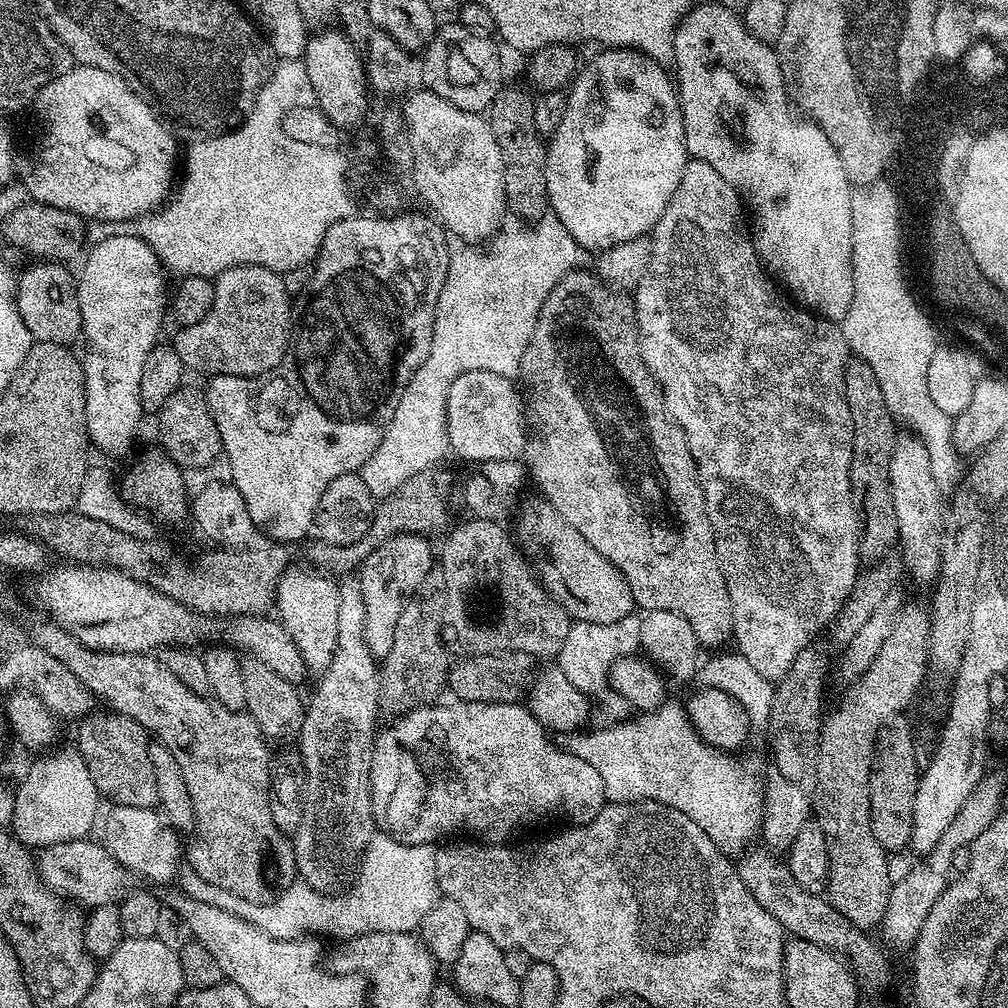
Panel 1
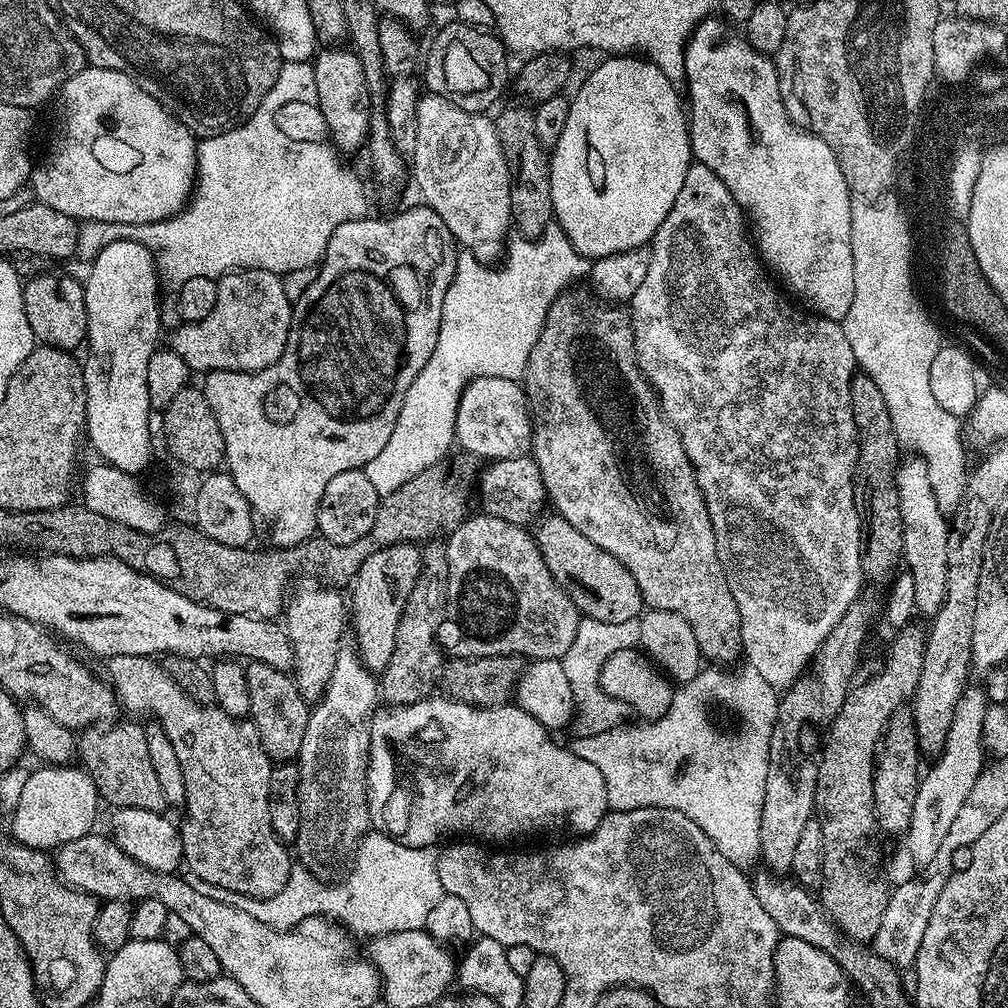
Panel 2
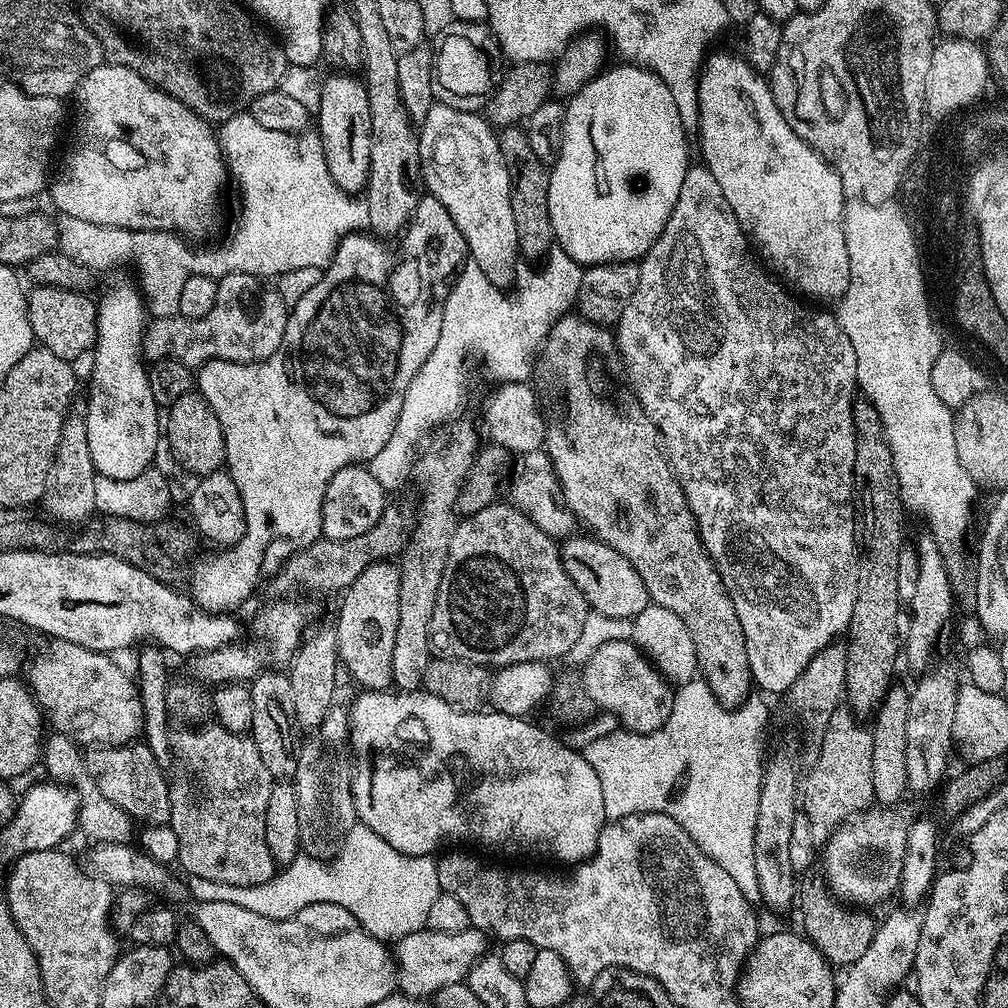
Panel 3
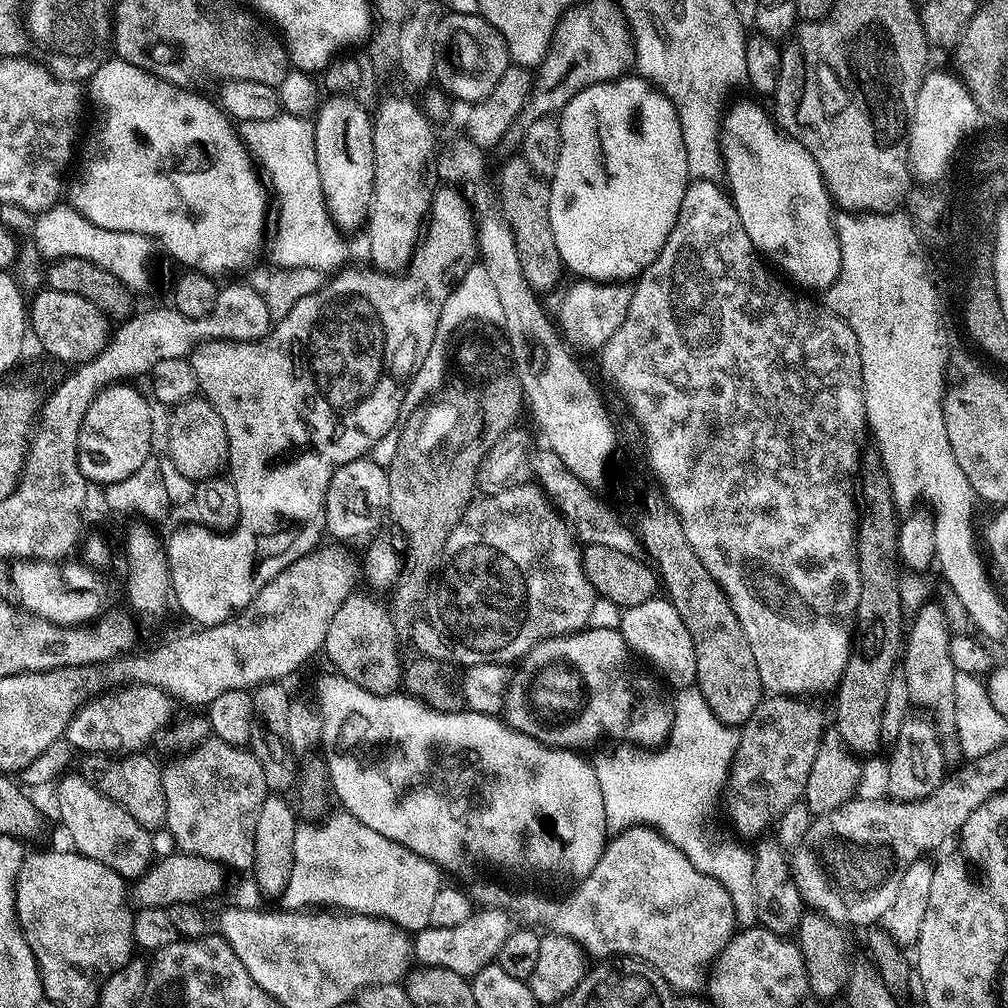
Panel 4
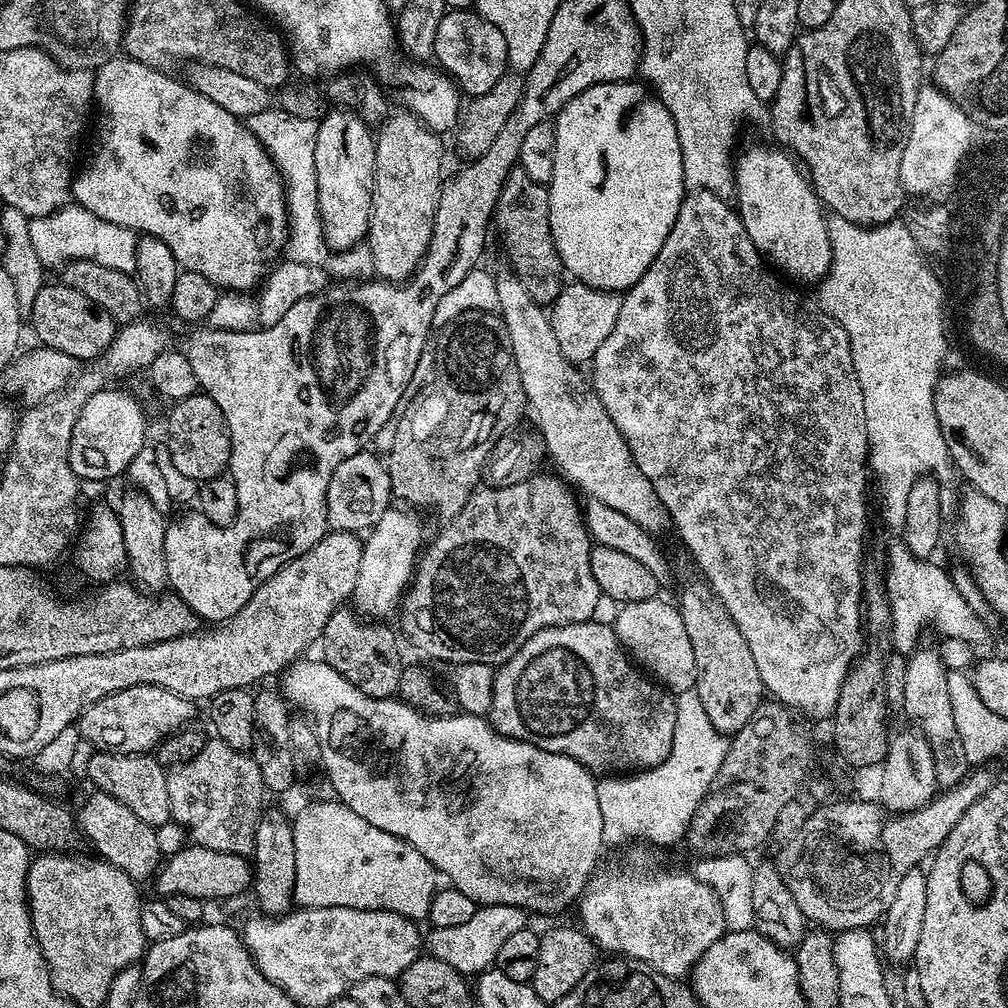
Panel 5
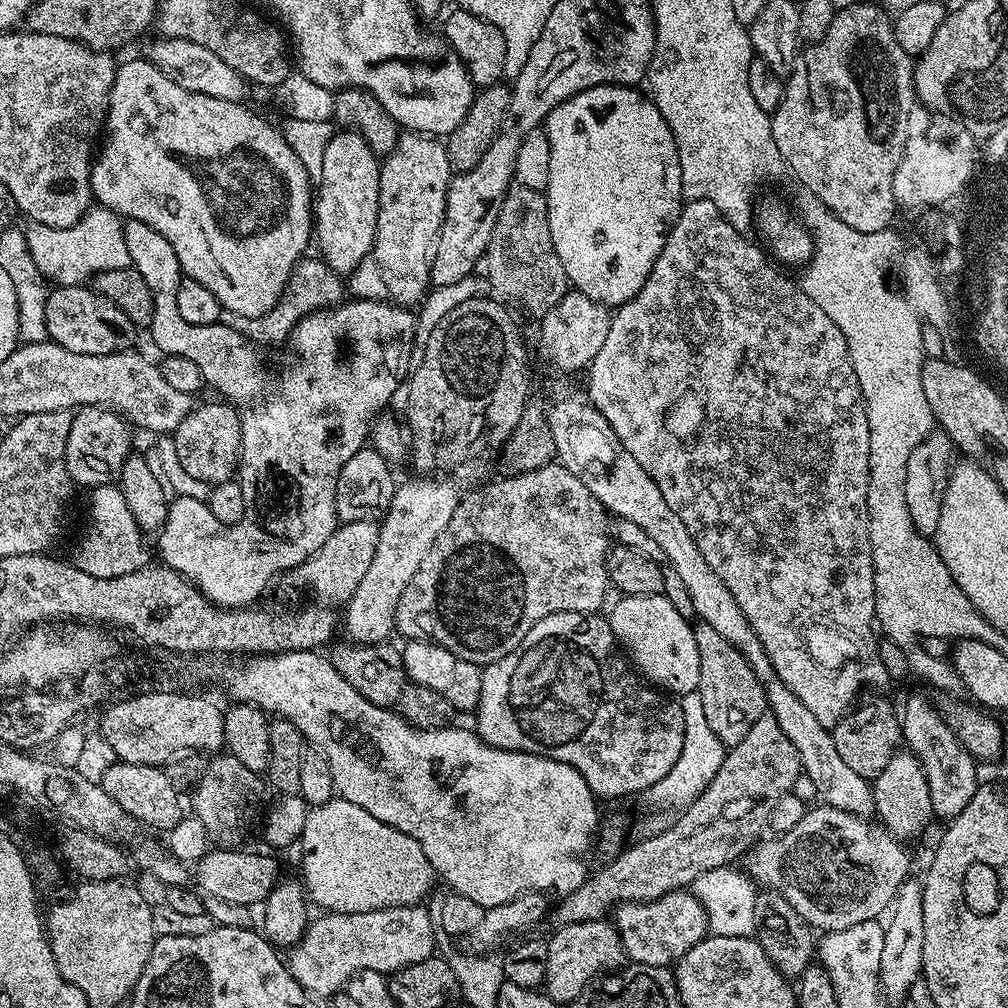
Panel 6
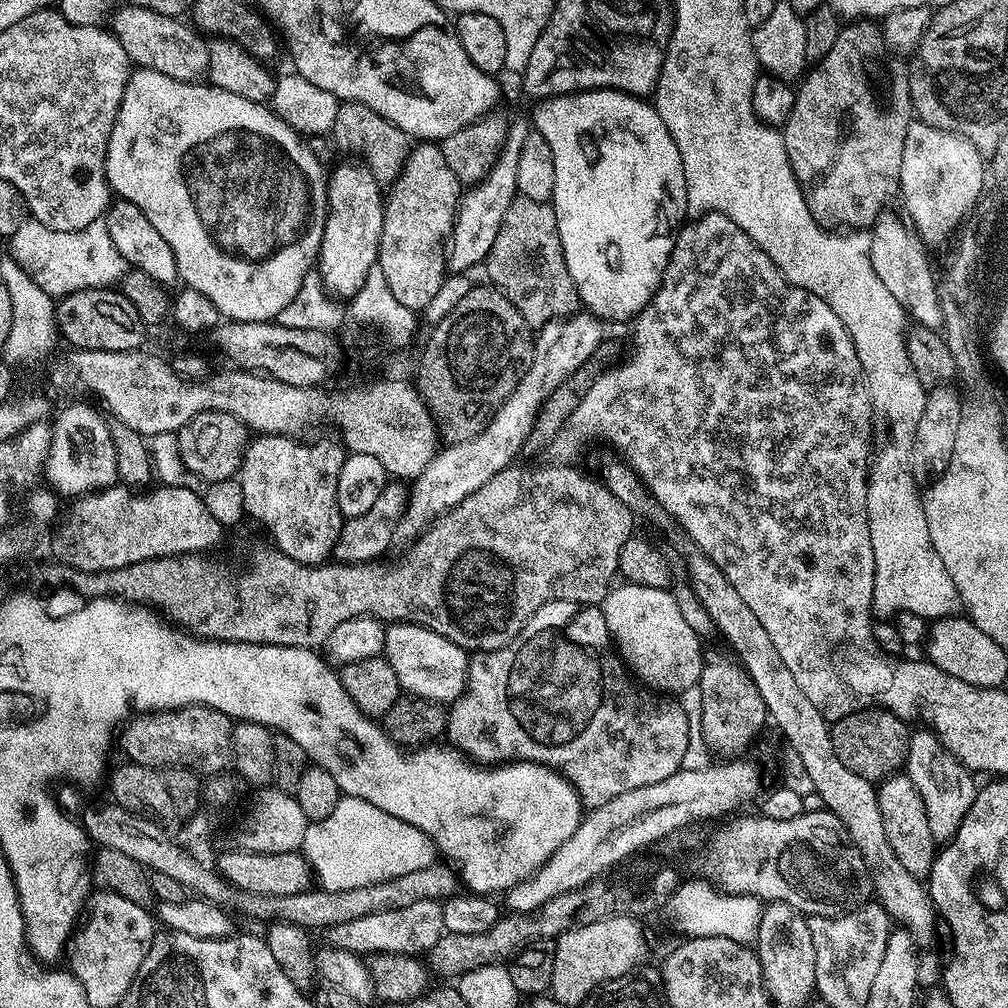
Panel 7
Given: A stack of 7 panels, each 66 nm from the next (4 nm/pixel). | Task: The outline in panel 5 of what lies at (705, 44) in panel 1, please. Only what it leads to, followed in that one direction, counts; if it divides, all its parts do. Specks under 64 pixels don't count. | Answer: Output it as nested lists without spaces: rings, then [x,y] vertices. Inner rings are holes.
[[[752,144],[735,157],[735,207],[746,234],[750,234],[750,242],[754,242],[765,261],[775,265],[785,277],[823,281],[832,270],[829,221],[824,220],[826,209],[796,157],[783,147],[775,147]]]

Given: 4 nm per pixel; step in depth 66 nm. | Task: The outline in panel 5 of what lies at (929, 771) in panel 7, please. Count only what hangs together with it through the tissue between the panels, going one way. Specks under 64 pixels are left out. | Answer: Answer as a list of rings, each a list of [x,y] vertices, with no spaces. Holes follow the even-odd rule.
[[[920,646],[907,657],[906,682],[904,683],[903,715],[916,720],[915,727],[930,742],[934,754],[936,782],[941,789],[953,788],[964,777],[969,775],[970,765],[966,758],[962,738],[959,737],[957,723],[954,722],[953,707],[950,704],[950,693],[947,689],[949,668],[944,663],[941,653],[934,647]]]

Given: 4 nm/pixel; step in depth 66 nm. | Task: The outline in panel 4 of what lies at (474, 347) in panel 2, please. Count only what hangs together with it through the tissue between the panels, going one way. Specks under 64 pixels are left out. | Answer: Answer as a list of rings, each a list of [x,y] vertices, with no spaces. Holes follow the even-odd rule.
[[[476,262],[468,269],[466,275],[456,282],[456,287],[446,298],[446,306],[442,306],[442,318],[438,322],[438,330],[426,358],[414,373],[408,386],[404,390],[403,411],[408,414],[415,413],[425,402],[431,401],[444,384],[444,371],[450,368],[450,344],[448,339],[452,332],[456,332],[467,320],[496,320],[501,319],[502,302],[498,302],[498,294],[490,282],[490,274],[486,274],[484,265]]]

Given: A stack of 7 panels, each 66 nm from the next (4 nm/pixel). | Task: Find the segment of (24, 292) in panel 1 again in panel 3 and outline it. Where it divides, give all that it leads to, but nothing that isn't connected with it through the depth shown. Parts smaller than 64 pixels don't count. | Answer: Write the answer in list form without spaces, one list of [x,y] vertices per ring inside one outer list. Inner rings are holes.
[[[42,285],[33,287],[27,297],[30,330],[39,347],[69,362],[76,362],[84,351],[87,353],[93,347],[96,341],[97,301],[91,295]]]

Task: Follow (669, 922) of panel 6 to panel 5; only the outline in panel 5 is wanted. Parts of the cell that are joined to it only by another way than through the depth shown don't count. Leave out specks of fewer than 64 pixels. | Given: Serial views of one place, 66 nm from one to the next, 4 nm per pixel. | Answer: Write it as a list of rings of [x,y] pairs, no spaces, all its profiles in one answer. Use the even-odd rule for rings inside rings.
[[[636,856],[632,865],[624,864],[617,872],[604,872],[593,875],[589,885],[584,889],[583,896],[578,901],[580,908],[579,927],[593,945],[602,947],[608,954],[620,954],[623,948],[628,948],[628,956],[649,964],[654,970],[673,978],[684,978],[699,962],[702,954],[724,937],[726,925],[722,902],[710,886],[706,886],[691,871],[675,872],[672,868],[651,868],[644,856]]]

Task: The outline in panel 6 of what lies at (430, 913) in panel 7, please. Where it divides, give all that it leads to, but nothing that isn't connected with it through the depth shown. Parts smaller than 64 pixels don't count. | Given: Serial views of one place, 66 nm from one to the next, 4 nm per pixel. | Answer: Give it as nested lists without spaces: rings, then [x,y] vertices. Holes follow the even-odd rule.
[[[420,904],[369,912],[328,912],[309,923],[300,941],[291,945],[286,963],[305,992],[316,998],[331,998],[345,987],[349,977],[362,970],[391,974],[406,965],[430,959],[437,951],[436,936],[438,928],[433,913],[431,916]]]

